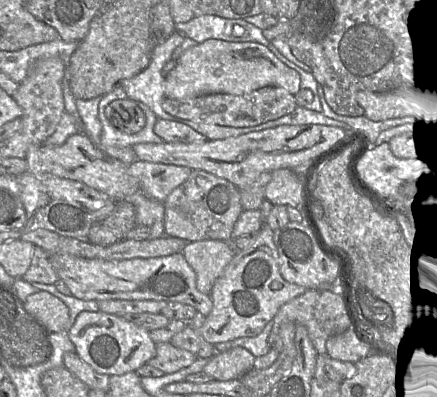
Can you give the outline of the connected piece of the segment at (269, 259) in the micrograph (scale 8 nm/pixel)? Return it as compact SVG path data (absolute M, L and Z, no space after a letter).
M264 200L262 202L262 205L259 209L259 211L262 214L262 218L263 218L263 225L261 227L261 229L255 234L255 235L247 235L247 236L253 236L253 242L252 244L244 249L241 250L239 252L237 252L232 260L230 261L230 263L225 267L225 269L223 270L223 272L221 273L221 275L215 280L213 287L211 289L210 292L210 298L212 300L213 303L213 308L211 310L211 312L209 313L209 315L207 315L205 317L205 321L203 323L203 325L200 328L200 334L202 335L202 337L209 343L215 345L217 343L223 343L223 342L227 342L227 341L231 341L237 338L242 338L242 337L254 337L257 336L258 334L260 334L262 332L262 330L264 329L264 327L271 321L273 320L273 318L275 317L276 313L278 312L278 310L280 309L280 307L282 305L284 305L285 303L289 302L290 300L303 295L308 289L304 286L300 286L294 283L289 283L287 282L281 275L280 273L280 269L279 269L279 265L278 265L278 252L277 252L277 248L275 246L275 243L273 241L273 237L274 237L274 231L268 226L266 220L267 217L272 209L274 205L269 202L268 200Z

